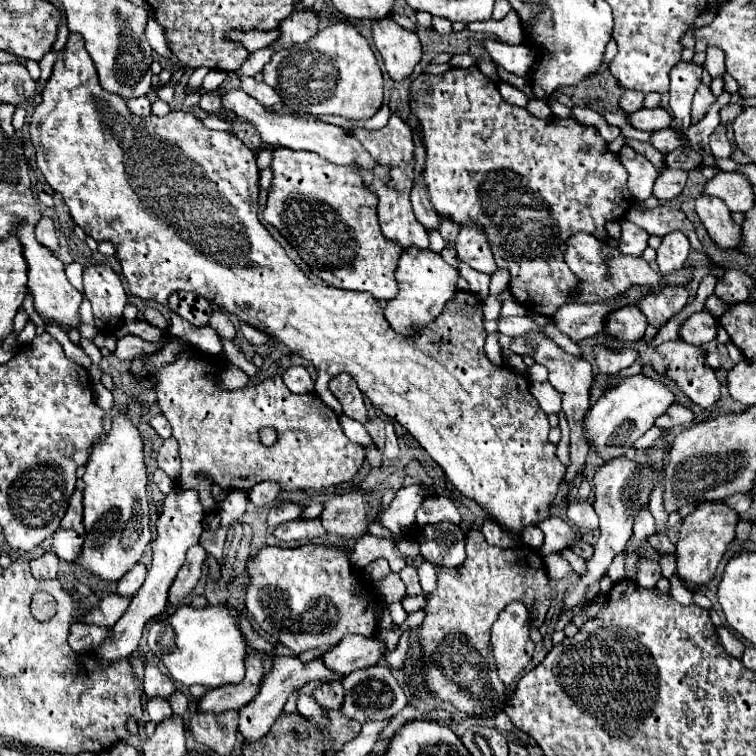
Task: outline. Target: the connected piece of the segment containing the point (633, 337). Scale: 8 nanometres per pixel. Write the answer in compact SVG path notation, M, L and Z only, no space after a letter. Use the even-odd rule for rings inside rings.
M631 306L613 310L605 320L605 332L621 342L641 340L645 328L647 328L647 320L643 320L643 314Z

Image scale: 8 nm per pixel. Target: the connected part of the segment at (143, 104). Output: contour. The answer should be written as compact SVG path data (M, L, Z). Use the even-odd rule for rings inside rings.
M147 96L127 100L127 106L131 108L131 112L135 112L135 116L149 116L151 114L151 102Z

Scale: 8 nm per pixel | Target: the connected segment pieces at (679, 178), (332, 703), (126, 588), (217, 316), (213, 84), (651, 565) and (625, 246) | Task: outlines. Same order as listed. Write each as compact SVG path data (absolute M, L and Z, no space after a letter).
M665 168L665 170L659 174L659 178L655 180L653 196L655 196L659 202L669 202L669 200L677 198L677 196L683 192L685 182L687 182L687 172L685 172L685 170Z
M339 680L335 682L327 682L323 686L319 686L313 696L319 700L319 704L323 704L327 710L339 710L343 706L343 696L345 696L345 688Z
M135 564L135 568L131 568L131 572L127 572L127 576L123 576L123 580L117 584L117 592L119 596L127 596L133 598L135 592L141 588L143 580L145 580L145 566L143 564Z
M215 310L215 312L211 314L211 318L209 318L209 326L215 328L217 334L219 334L221 338L233 340L233 338L237 336L237 330L235 330L235 326L231 324L231 320L227 318L227 314L223 314L223 312L219 312L219 310Z
M211 70L203 79L203 87L208 90L214 90L218 88L222 82L226 79L227 72L223 70Z
M641 558L635 570L637 570L637 584L643 588L653 588L661 578L661 566L647 558Z
M625 220L621 222L621 238L619 238L619 250L623 254L631 254L631 256L639 256L645 248L647 248L647 238L649 234L639 228L637 224Z

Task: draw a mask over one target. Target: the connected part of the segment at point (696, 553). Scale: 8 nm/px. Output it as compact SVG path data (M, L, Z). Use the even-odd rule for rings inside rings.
M707 502L701 504L693 514L689 514L679 528L679 540L677 540L677 574L691 586L705 586L715 576L715 570L729 546L729 542L735 538L735 526L739 522L739 514L731 508L727 508L721 502Z

